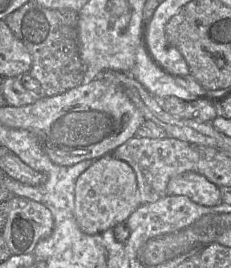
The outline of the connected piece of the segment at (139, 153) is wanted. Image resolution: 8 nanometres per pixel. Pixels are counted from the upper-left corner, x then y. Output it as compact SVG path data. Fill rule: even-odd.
M134 136L117 147L112 156L127 162L136 174L140 203L153 203L166 196L169 180L185 172L197 172L197 147L172 137L152 139Z

